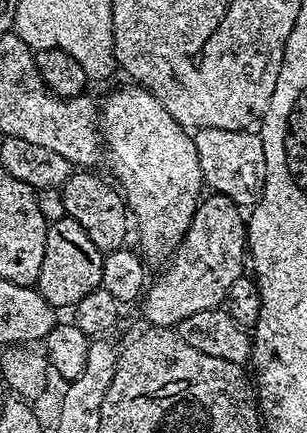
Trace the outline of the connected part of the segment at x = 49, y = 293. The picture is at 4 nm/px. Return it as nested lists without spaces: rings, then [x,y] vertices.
[[[68,216],[50,222],[45,235],[45,259],[41,259],[41,275],[37,282],[39,294],[56,311],[74,310],[90,292],[100,288],[104,256],[100,249],[93,247],[81,223]]]

